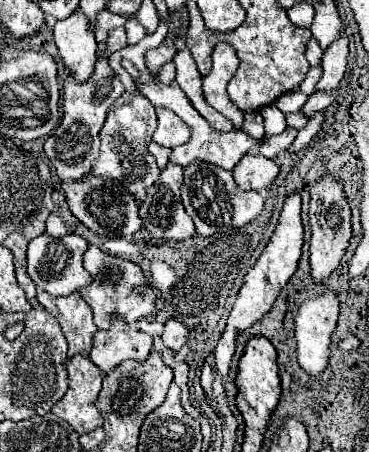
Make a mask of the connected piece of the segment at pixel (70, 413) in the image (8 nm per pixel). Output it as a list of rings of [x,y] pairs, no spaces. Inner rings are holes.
[[[85,355],[73,357],[67,363],[67,373],[69,389],[51,411],[67,421],[77,435],[83,435],[103,425],[101,413],[95,407],[103,373]]]

